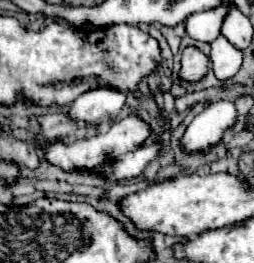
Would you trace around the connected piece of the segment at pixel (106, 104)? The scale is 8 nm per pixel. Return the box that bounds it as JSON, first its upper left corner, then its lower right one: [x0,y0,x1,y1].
[69,88,125,126]

